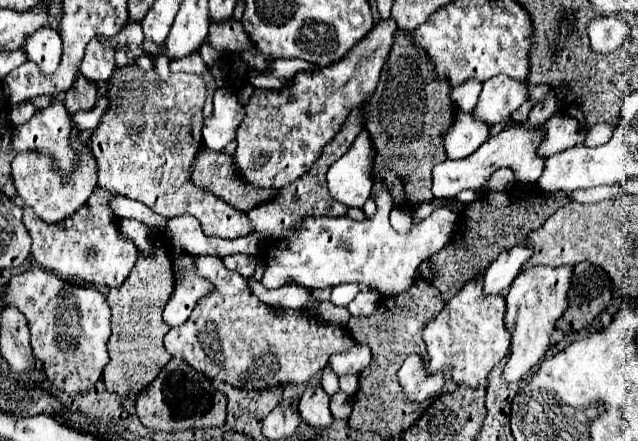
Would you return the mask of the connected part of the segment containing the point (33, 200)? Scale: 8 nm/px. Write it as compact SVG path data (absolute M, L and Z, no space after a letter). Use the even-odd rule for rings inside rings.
M15 156L11 168L13 168L13 182L17 188L17 196L23 200L25 206L33 208L35 214L47 224L59 224L73 212L77 212L77 208L81 208L89 200L89 196L93 194L93 188L97 186L95 158L85 160L85 166L81 166L81 172L73 176L73 184L69 186L61 184L59 180L61 176L57 176L57 172L53 172L53 168L49 168L49 164L41 160L41 156Z

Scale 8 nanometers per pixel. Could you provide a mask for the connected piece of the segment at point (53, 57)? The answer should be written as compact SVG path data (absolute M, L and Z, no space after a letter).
M39 28L25 38L21 52L27 56L27 62L37 64L43 74L53 74L63 54L63 40L57 30Z

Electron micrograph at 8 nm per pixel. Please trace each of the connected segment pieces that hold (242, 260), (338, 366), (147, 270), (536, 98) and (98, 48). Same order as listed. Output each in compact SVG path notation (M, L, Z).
M233 254L233 256L225 256L223 262L225 262L225 266L227 266L229 270L241 272L241 276L245 276L245 278L251 278L251 276L253 276L253 270L255 270L255 256Z
M353 346L349 352L343 354L333 354L329 358L329 368L337 374L361 374L371 362L371 350L367 346Z
M155 238L157 254L153 260L139 258L129 280L121 288L109 290L107 304L113 312L111 318L111 338L109 338L109 358L111 362L103 370L103 382L109 392L121 398L135 398L145 392L145 388L157 378L161 368L171 360L171 356L163 348L163 336L169 326L163 324L163 308L173 294L175 274L169 264L169 248L167 240Z
M525 84L527 86L527 90L529 90L529 100L533 102L533 104L541 104L545 98L547 98L547 94L549 94L549 86L547 84Z
M91 40L85 48L85 56L81 60L79 72L93 80L93 82L105 82L115 70L115 52L97 40Z

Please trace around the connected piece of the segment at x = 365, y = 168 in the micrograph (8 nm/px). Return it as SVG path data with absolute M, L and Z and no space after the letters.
M361 130L349 150L329 168L327 186L329 194L345 204L363 208L371 194L371 168L373 168L373 144L365 130Z

